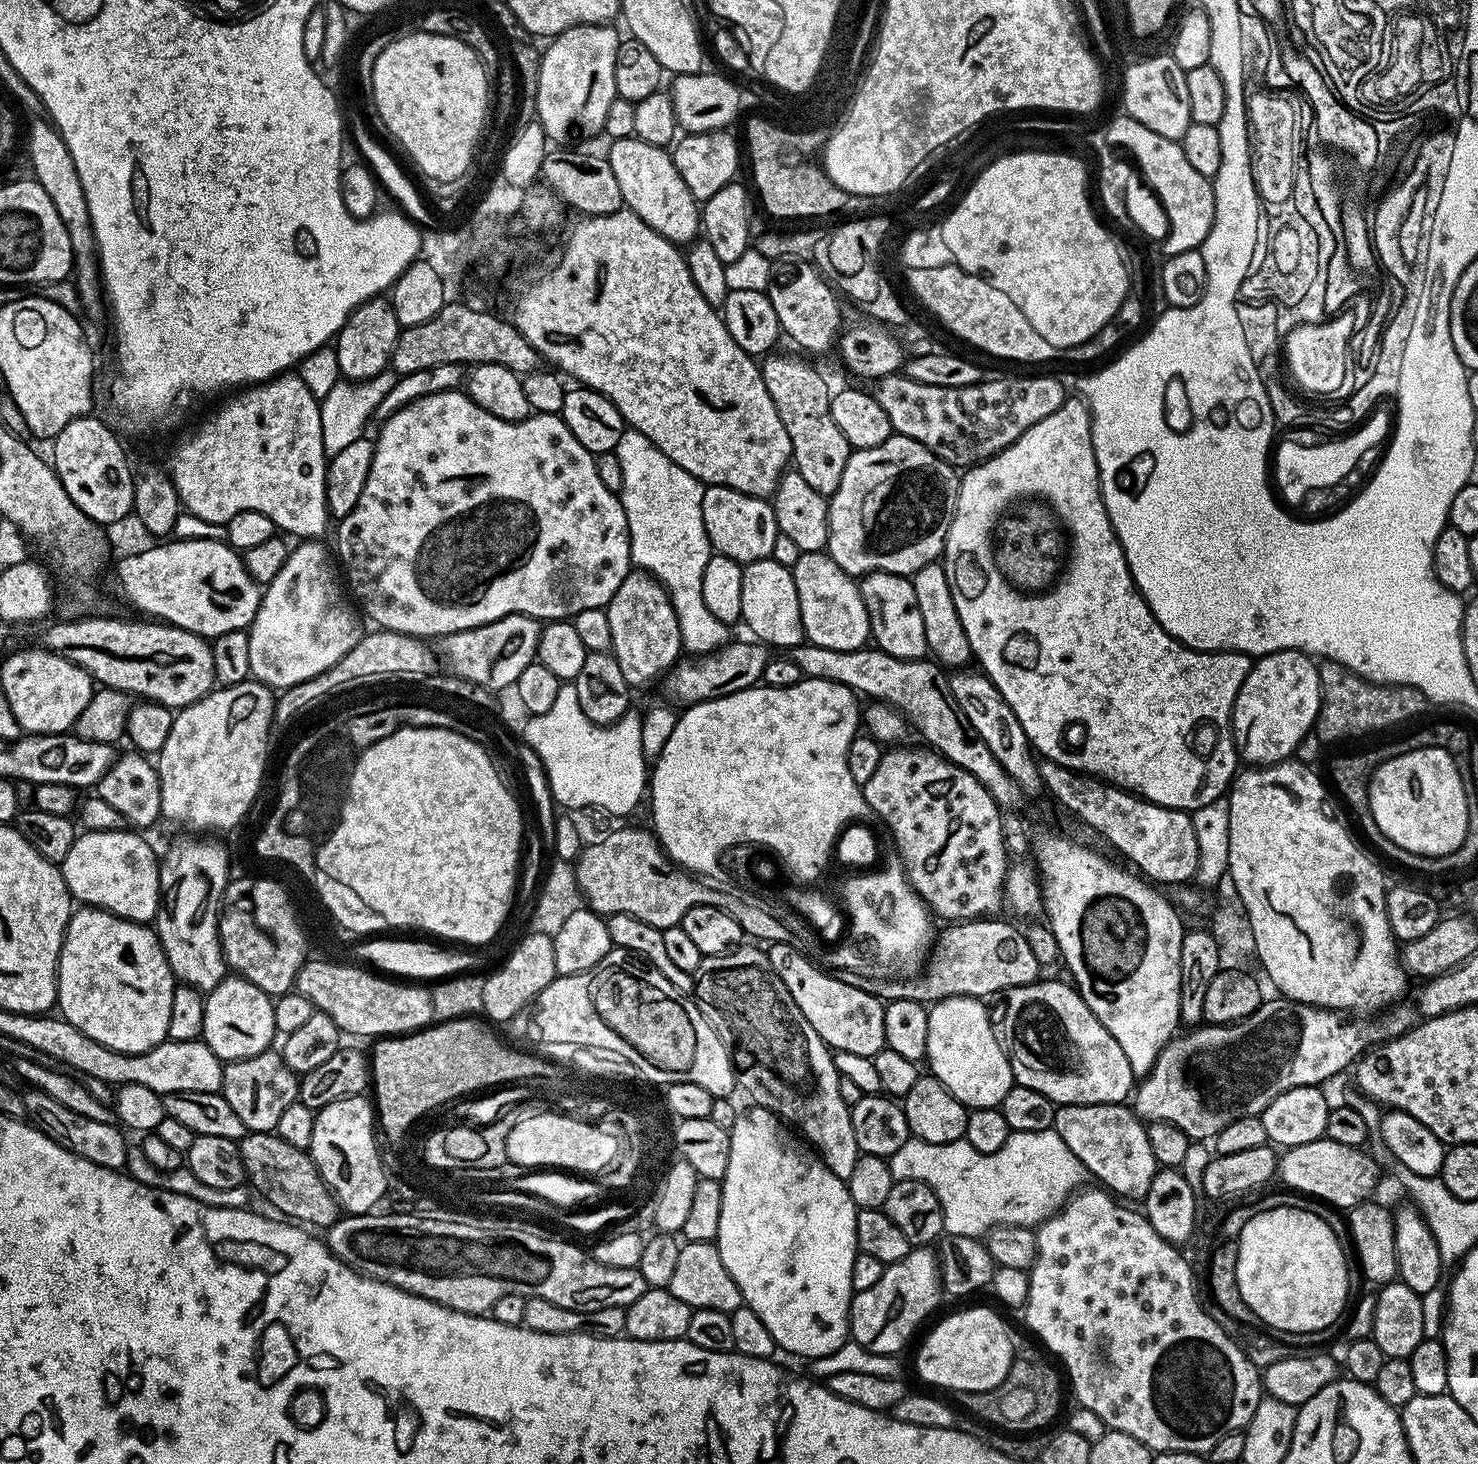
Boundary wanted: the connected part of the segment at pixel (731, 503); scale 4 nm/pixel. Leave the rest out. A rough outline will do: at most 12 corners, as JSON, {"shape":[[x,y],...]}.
{"shape":[[717,484],[702,494],[715,555],[771,557],[778,529],[765,497]]}

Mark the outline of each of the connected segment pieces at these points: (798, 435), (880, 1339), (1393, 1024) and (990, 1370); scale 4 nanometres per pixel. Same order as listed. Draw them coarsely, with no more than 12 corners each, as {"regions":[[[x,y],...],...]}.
{"regions":[[[796,356],[760,373],[794,470],[830,498],[854,451],[833,393]],[[913,1247],[853,1295],[851,1339],[900,1354],[935,1310],[937,1253]],[[1265,999],[1193,1027],[1134,1092],[1211,1141],[1413,1027]],[[992,1308],[948,1316],[916,1356],[936,1388],[989,1392],[1012,1371]]]}

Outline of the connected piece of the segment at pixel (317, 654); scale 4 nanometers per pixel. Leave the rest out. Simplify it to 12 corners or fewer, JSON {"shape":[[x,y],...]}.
{"shape":[[289,551],[247,629],[250,673],[292,690],[362,635],[330,552]]}

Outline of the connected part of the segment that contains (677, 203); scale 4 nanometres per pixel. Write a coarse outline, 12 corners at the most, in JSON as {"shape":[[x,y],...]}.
{"shape":[[607,146],[626,207],[670,243],[692,244],[702,212],[671,151]]}

